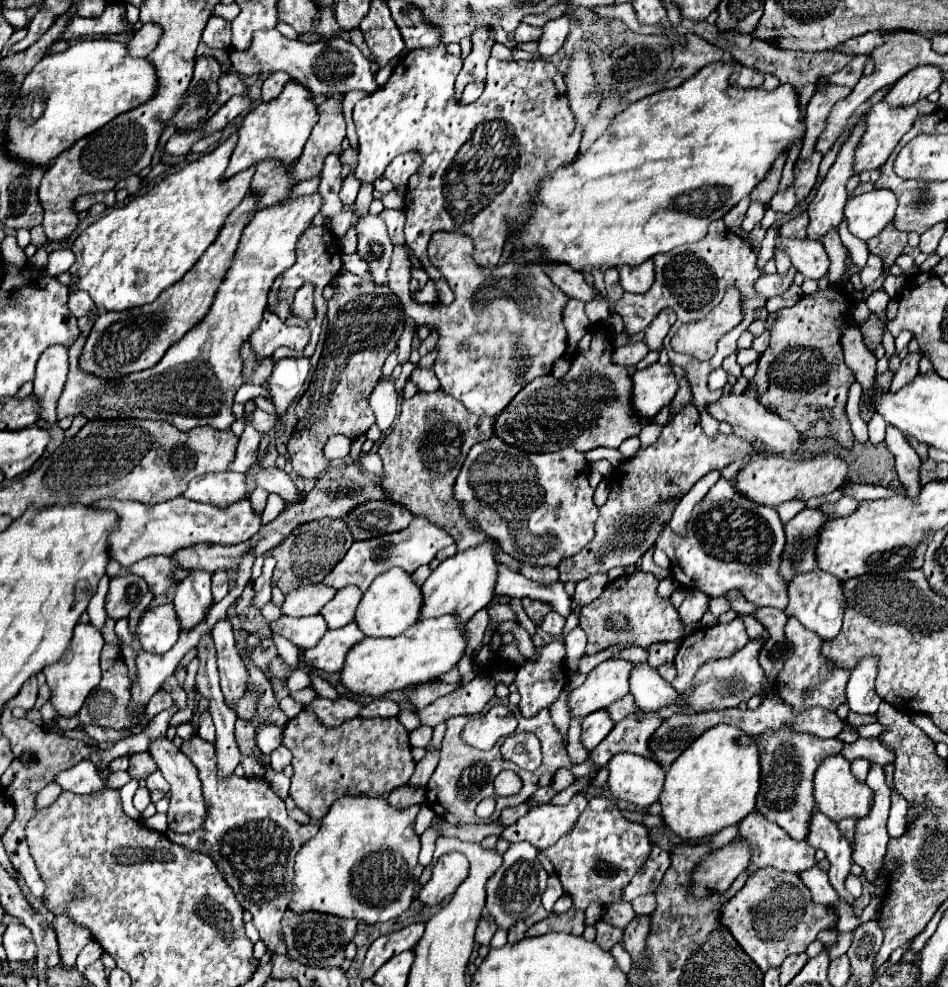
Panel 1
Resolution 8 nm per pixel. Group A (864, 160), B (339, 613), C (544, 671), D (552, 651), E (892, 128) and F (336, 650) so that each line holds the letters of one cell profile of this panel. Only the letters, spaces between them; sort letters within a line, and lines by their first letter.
A E
B
C D
F

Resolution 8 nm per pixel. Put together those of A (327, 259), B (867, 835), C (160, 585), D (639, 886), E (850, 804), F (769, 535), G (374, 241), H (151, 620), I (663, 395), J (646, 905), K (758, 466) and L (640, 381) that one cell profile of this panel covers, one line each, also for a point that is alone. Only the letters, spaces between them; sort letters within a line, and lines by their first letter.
A
B
C
D
E
F
G
H
I L
J
K

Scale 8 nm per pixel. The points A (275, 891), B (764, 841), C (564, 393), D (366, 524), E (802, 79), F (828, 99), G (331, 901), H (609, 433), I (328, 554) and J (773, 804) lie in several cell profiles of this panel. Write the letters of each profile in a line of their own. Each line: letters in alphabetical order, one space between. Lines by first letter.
A
B
C H
D
E
F
G
I
J

